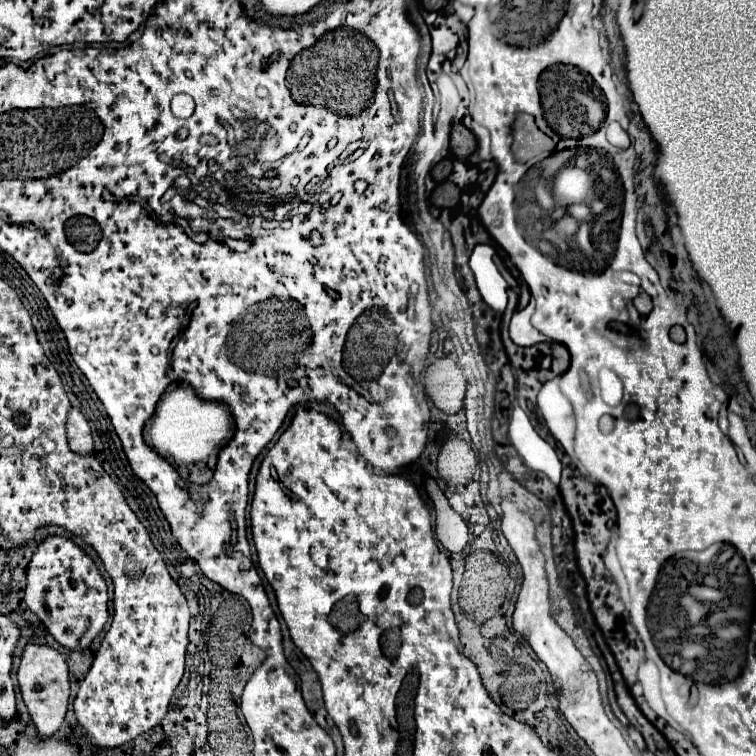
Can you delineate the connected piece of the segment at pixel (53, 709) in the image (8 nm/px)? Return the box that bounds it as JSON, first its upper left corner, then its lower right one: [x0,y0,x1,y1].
[18,644,68,740]

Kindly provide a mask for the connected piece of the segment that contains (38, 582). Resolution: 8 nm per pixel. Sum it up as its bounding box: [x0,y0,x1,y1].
[24,536,108,650]

